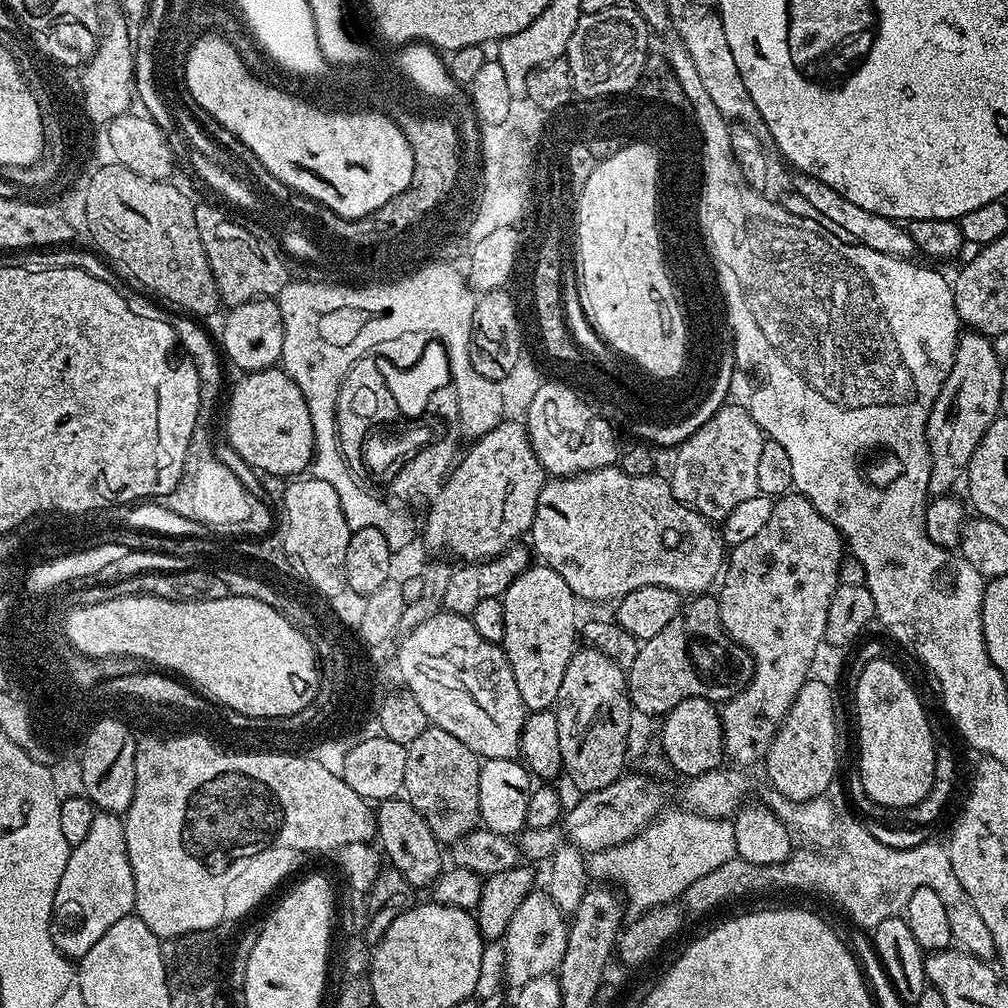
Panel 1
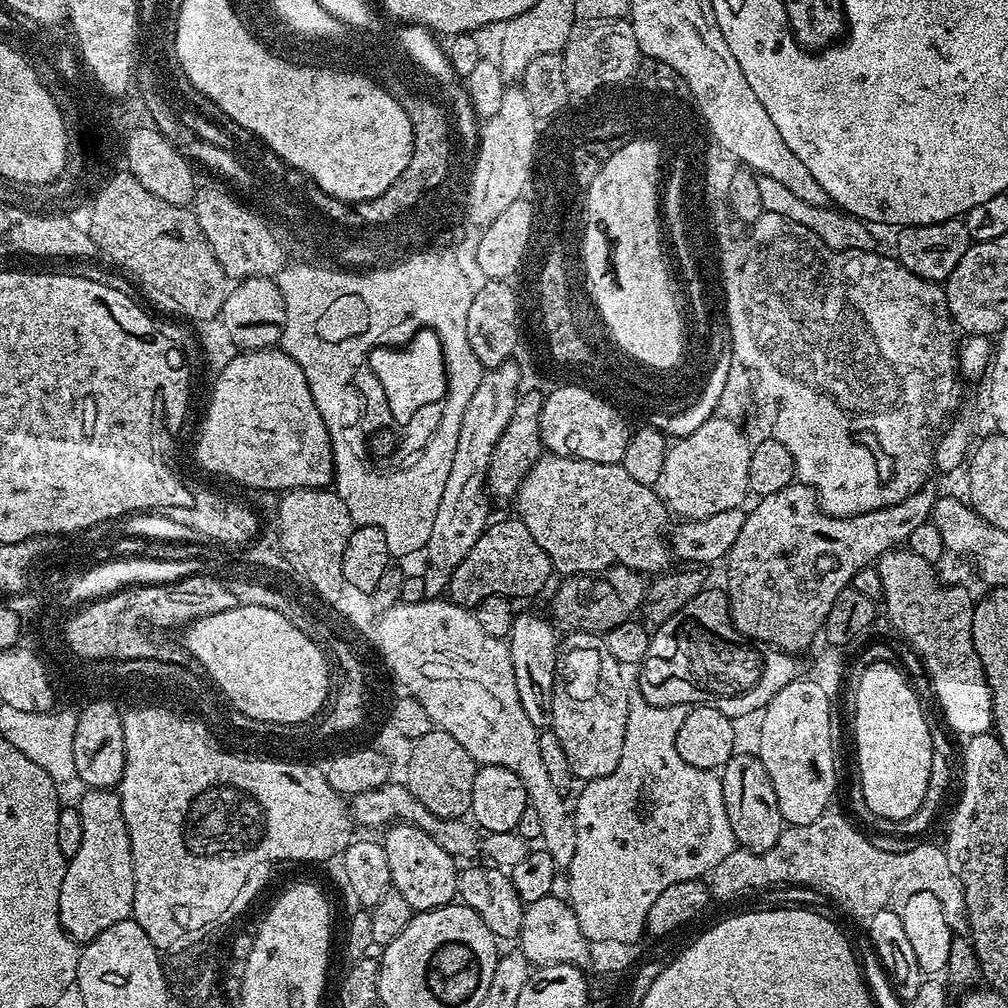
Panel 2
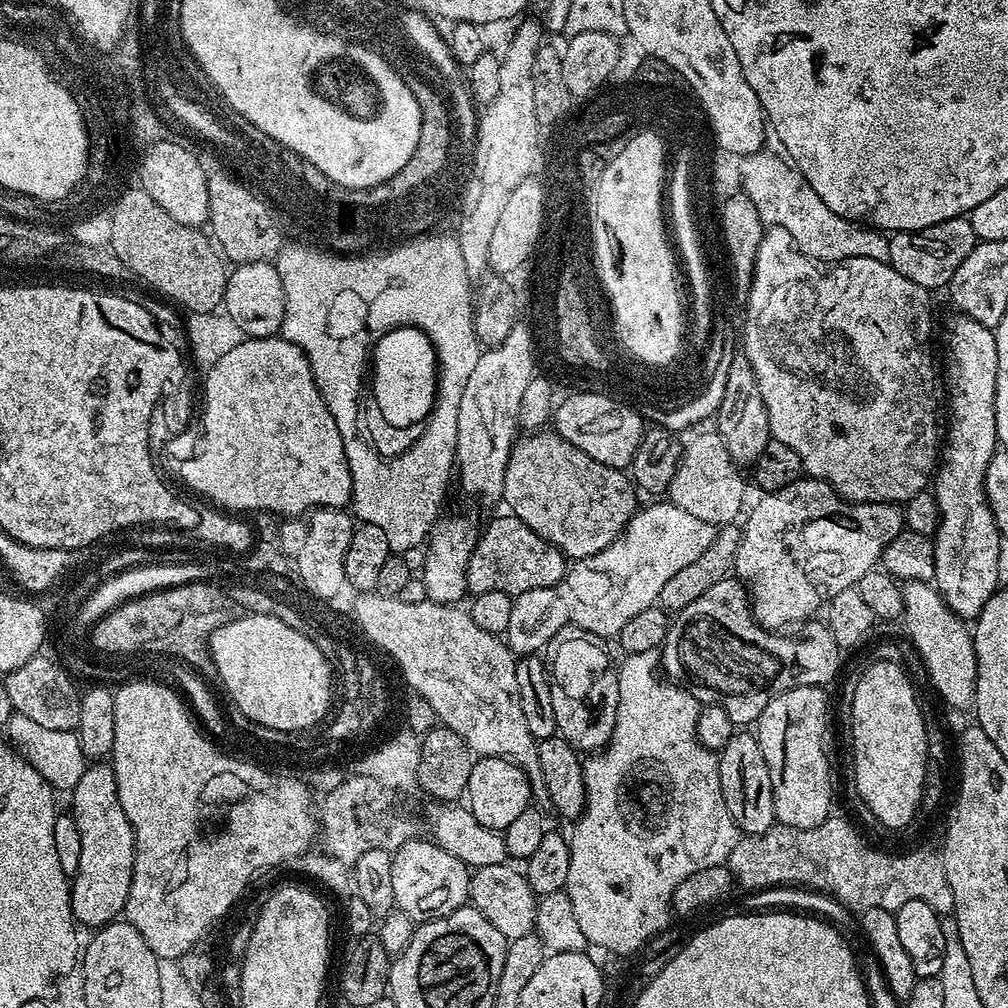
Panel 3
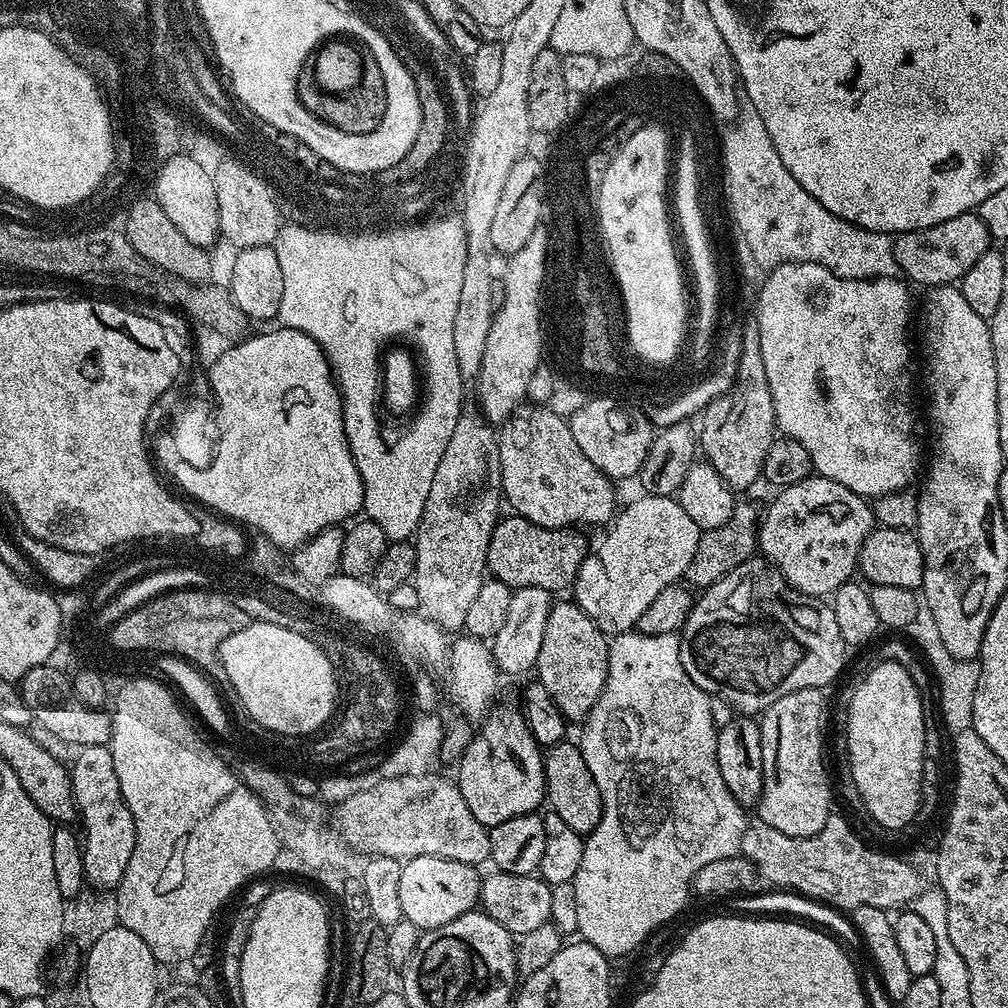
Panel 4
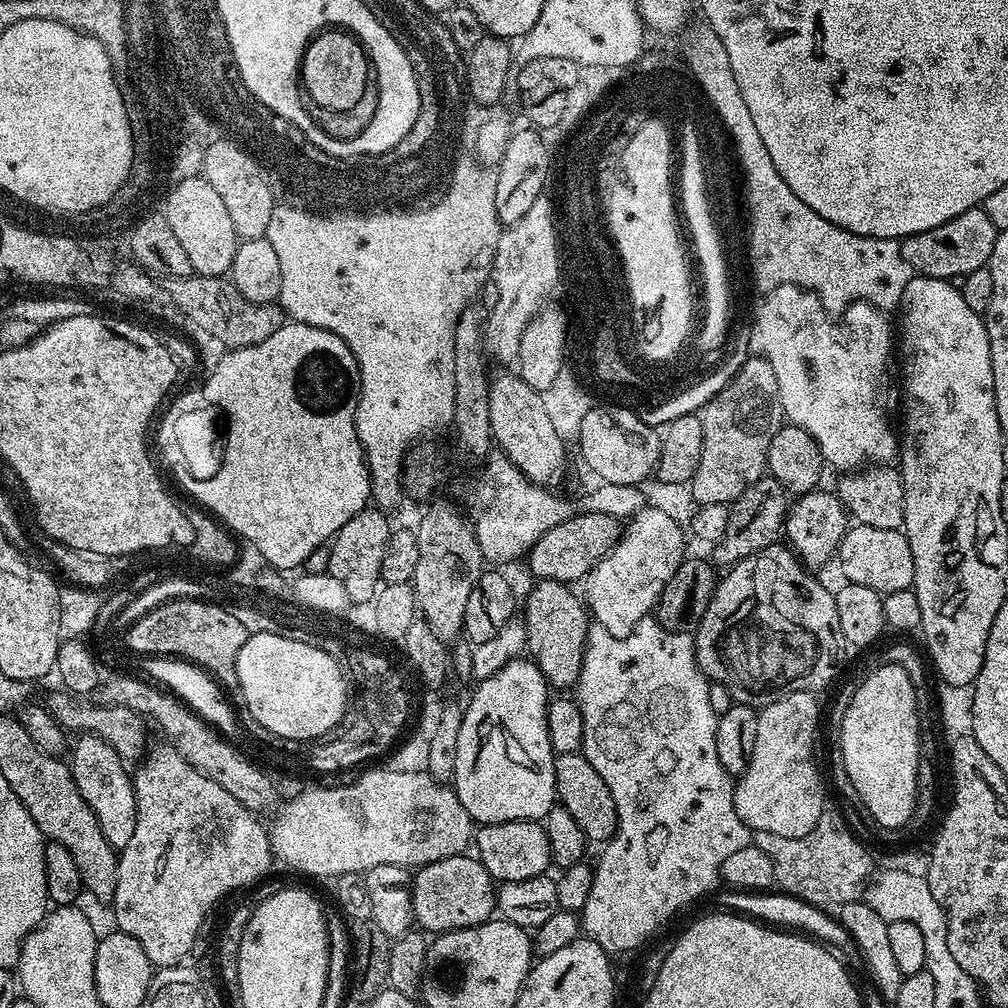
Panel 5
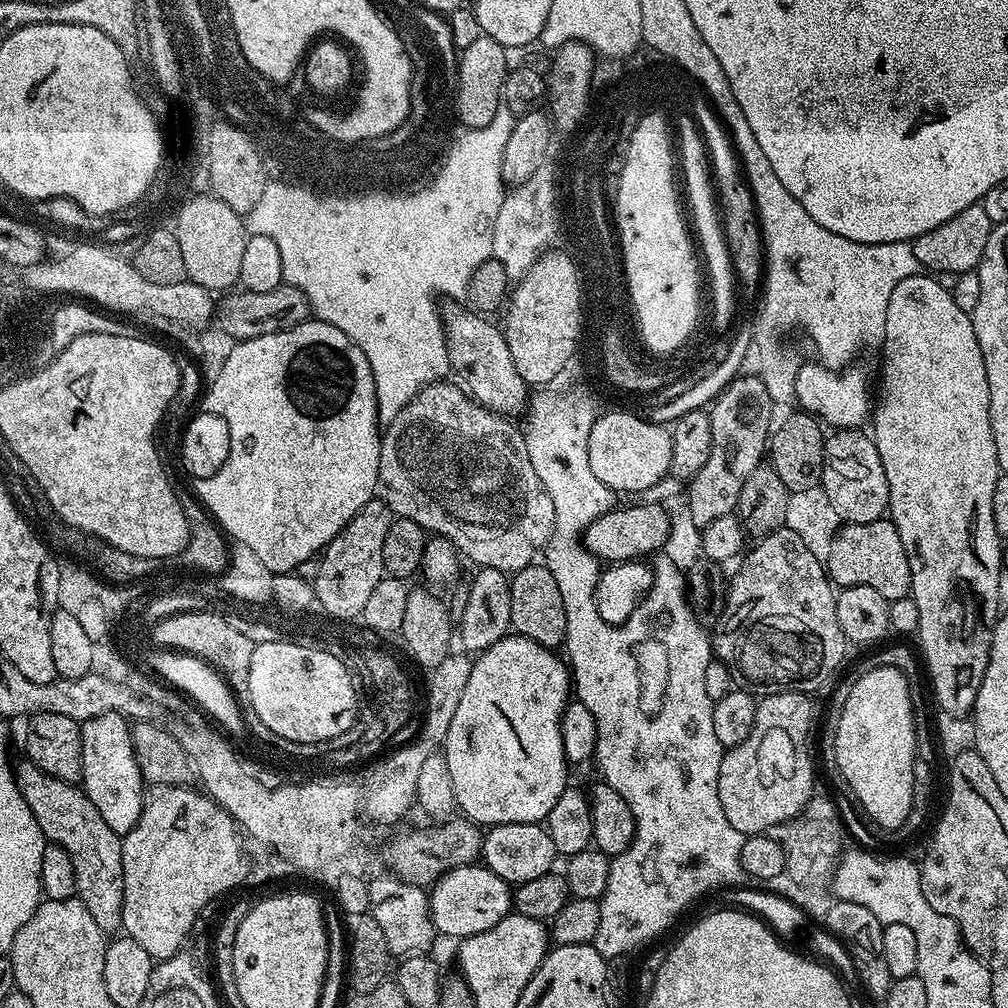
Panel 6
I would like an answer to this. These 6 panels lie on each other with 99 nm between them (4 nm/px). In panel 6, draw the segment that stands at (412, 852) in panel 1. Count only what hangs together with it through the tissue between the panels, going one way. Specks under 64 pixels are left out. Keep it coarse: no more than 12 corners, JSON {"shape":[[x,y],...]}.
{"shape":[[480,862],[428,892],[441,937],[482,934],[513,911],[513,889]]}

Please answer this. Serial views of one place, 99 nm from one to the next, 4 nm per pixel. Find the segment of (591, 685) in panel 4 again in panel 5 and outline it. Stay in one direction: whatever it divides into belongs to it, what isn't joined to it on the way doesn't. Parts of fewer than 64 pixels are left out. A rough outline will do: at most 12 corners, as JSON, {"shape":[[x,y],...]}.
{"shape":[[536,580],[522,600],[527,655],[553,689],[575,685],[590,614]]}

